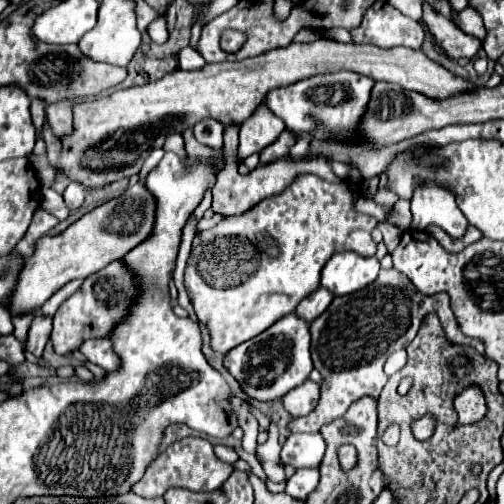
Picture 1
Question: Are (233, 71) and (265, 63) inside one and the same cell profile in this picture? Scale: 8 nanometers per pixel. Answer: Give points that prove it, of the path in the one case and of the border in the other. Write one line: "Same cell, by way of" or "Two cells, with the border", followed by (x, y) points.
Same cell, by way of (249, 78)

